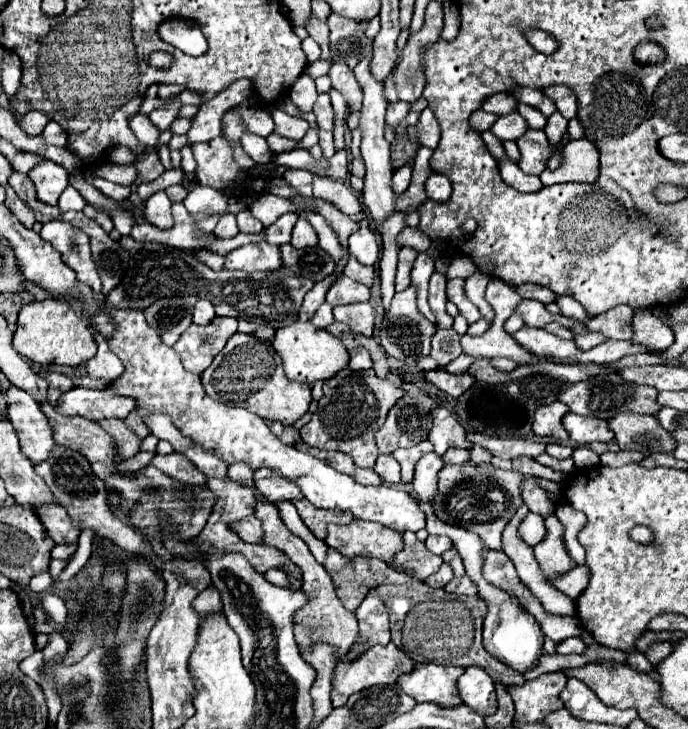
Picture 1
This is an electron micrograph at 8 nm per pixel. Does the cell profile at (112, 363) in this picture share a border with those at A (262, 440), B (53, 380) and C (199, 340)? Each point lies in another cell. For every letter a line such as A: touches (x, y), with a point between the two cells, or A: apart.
A: touches (119, 360)
B: apart
C: apart

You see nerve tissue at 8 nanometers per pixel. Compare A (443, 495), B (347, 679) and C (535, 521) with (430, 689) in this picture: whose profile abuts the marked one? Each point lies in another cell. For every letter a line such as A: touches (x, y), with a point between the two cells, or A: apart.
A: apart
B: touches (407, 673)
C: apart

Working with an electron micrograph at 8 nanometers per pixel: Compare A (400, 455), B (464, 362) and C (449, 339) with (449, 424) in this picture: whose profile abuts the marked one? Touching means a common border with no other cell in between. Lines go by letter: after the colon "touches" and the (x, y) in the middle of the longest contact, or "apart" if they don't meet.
A: touches (432, 443)
B: apart
C: apart

